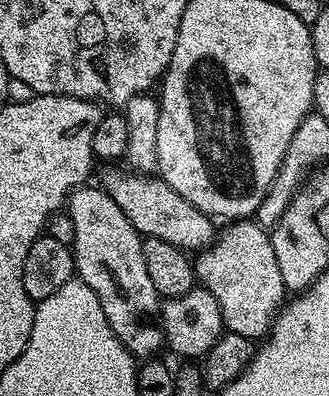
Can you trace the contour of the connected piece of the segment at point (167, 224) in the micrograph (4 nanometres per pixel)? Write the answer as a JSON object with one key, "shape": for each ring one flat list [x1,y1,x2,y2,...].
{"shape":[[108,165,104,171,103,190,126,213,126,221,134,225,134,229,142,237,157,239,158,241,170,241,170,245,181,247,185,253,199,253,205,247,212,246,212,240,216,238,217,228,212,228,213,220,199,211,186,197,181,197,166,185,166,181,155,174,141,174,131,169,125,169,120,165]]}

